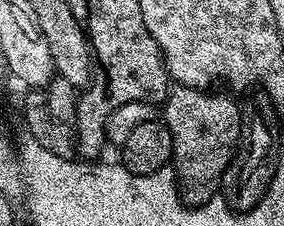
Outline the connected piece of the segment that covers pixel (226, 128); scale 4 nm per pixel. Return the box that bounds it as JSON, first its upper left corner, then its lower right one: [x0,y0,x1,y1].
[161,85,243,204]

